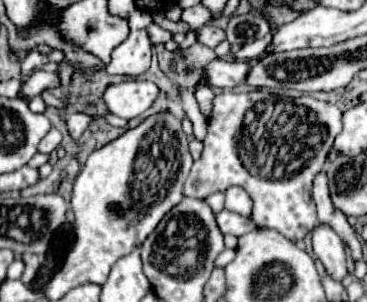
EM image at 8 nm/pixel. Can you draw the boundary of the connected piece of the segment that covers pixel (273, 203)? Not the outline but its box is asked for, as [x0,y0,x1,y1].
[184,91,342,241]

